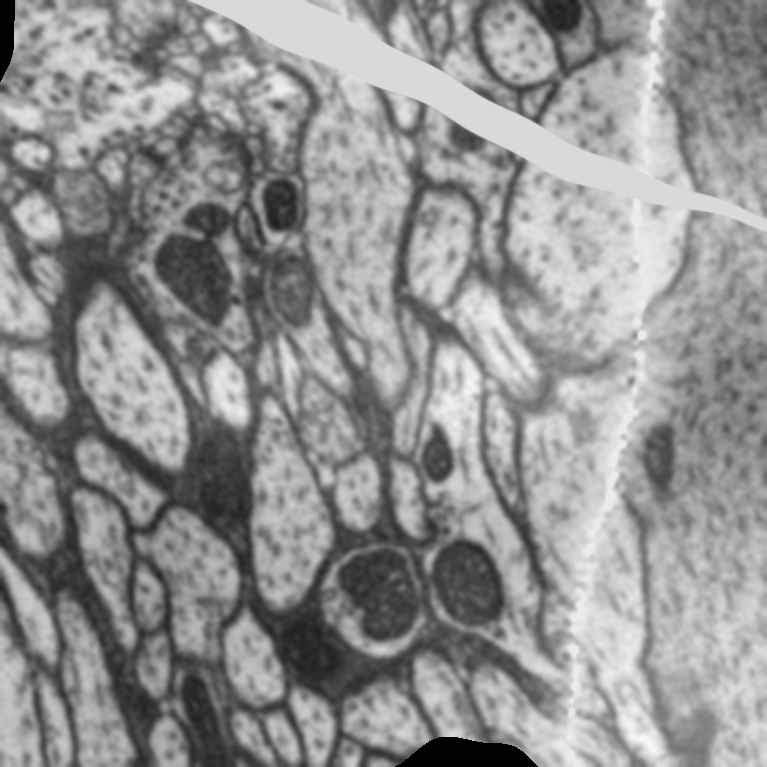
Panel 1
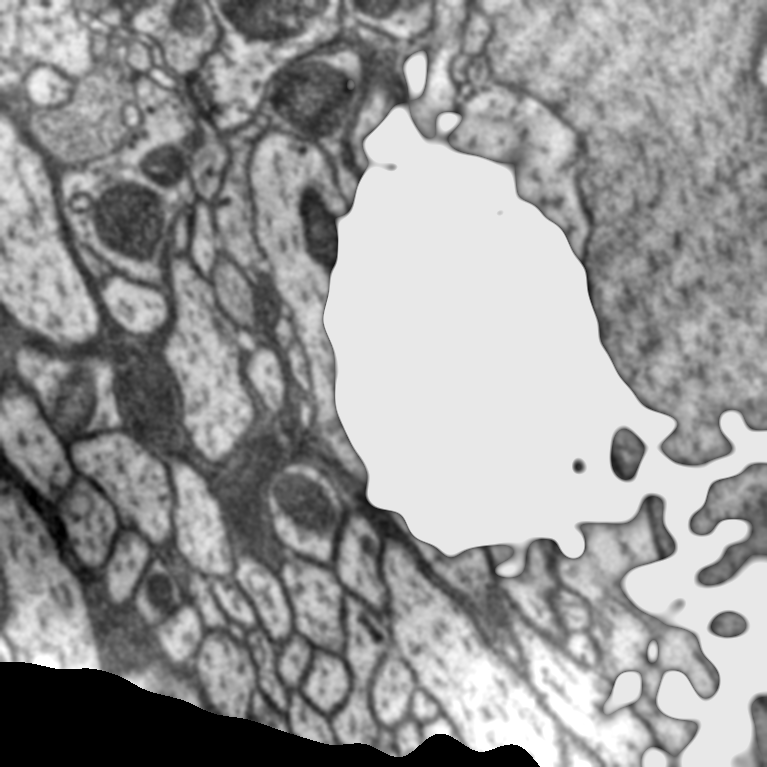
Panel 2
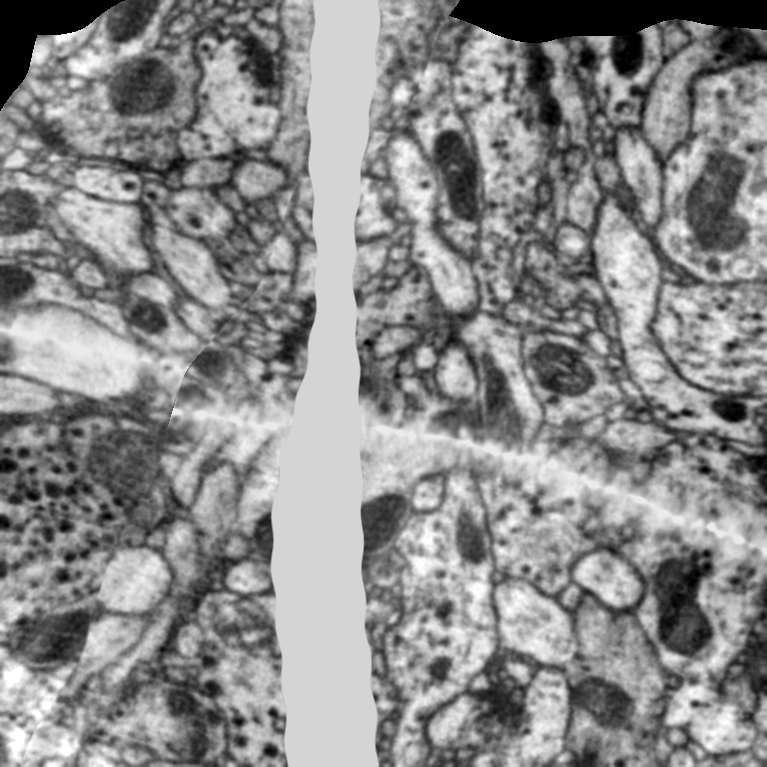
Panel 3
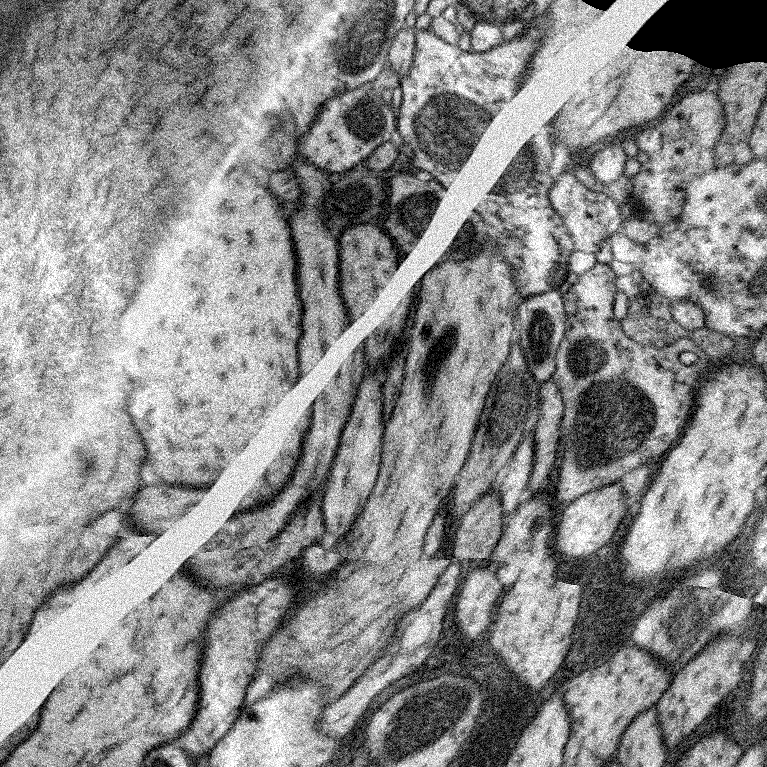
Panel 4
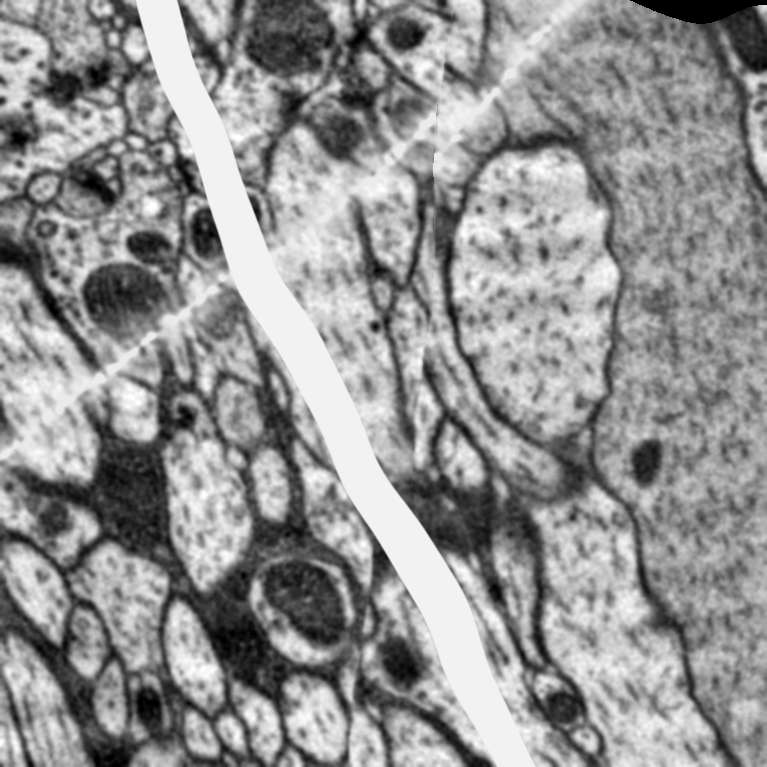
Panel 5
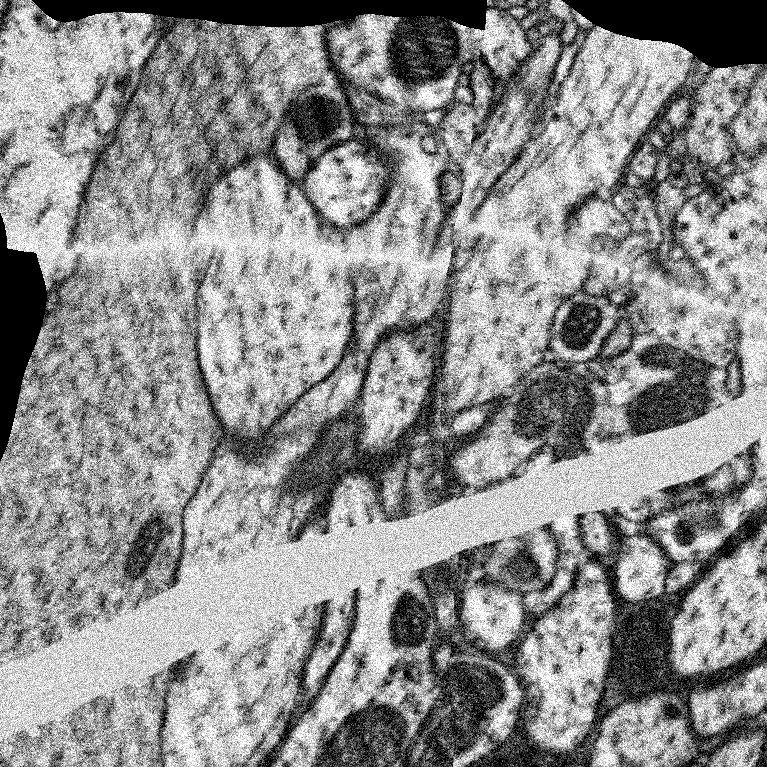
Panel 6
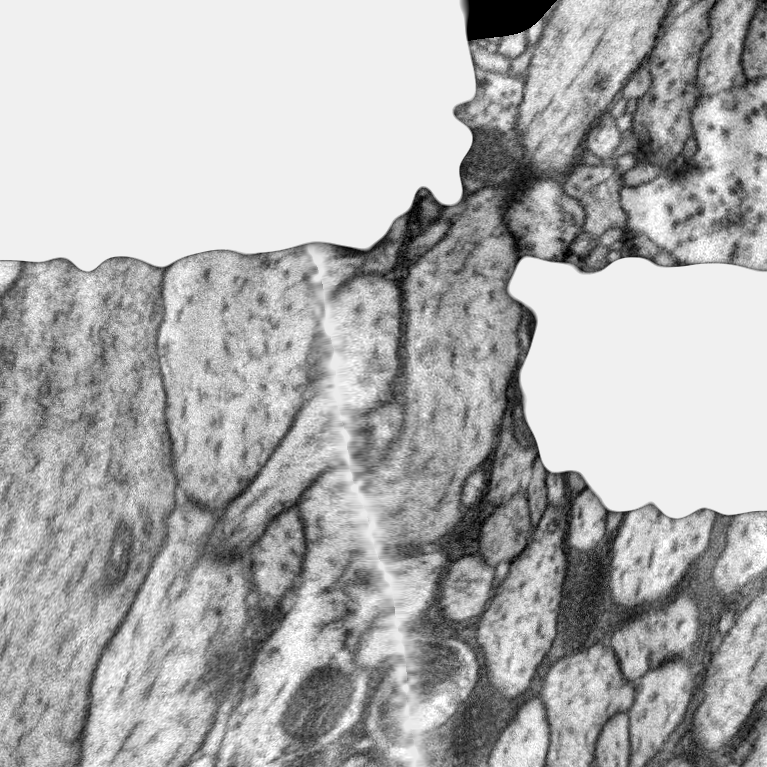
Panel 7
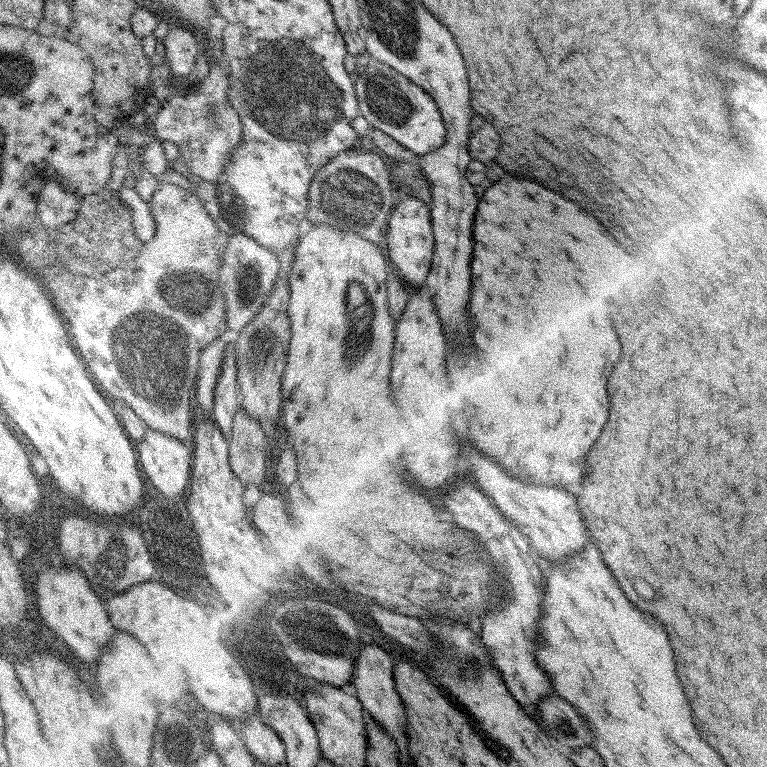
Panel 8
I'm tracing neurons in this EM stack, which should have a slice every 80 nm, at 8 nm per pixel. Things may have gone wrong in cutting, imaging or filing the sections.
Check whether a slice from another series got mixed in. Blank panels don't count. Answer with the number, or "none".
3

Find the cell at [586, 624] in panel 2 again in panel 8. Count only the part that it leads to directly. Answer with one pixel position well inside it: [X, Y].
[560, 720]

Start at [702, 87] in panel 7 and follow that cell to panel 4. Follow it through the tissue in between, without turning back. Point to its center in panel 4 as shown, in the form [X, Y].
[743, 86]

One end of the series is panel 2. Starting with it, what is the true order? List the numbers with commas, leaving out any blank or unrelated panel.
2, 8, 4, 5, 7, 1, 6

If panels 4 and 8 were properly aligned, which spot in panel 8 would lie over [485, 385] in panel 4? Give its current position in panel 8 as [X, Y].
[296, 334]

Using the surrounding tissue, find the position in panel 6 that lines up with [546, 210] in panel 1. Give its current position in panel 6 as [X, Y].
[316, 323]

